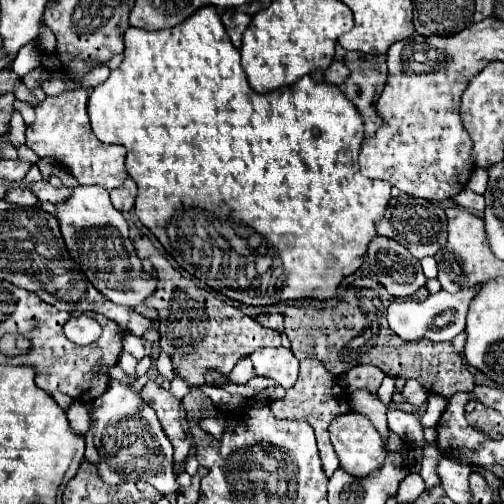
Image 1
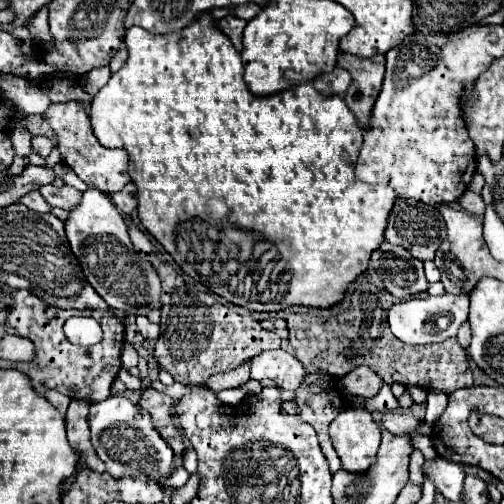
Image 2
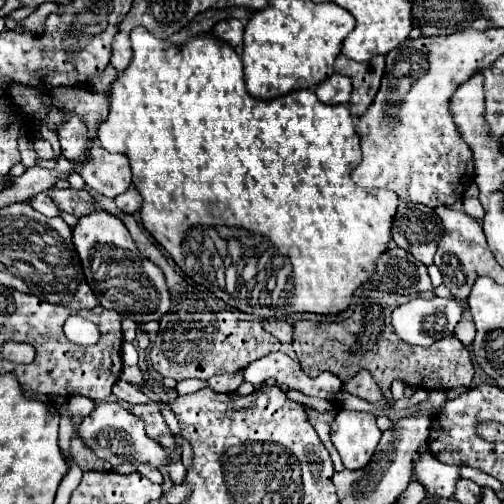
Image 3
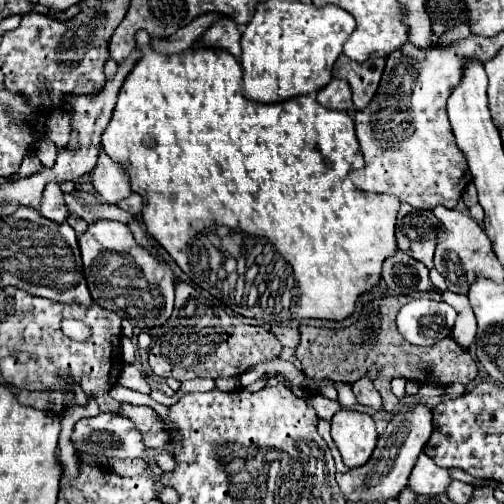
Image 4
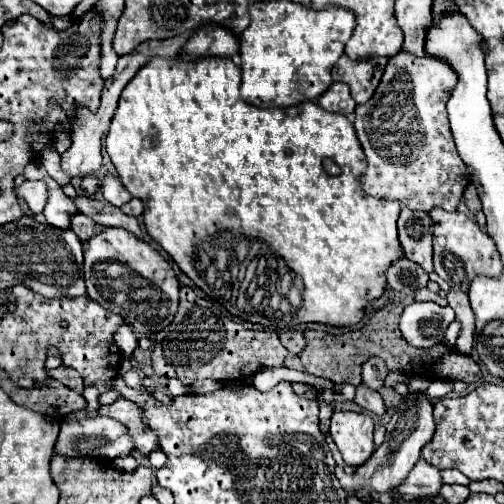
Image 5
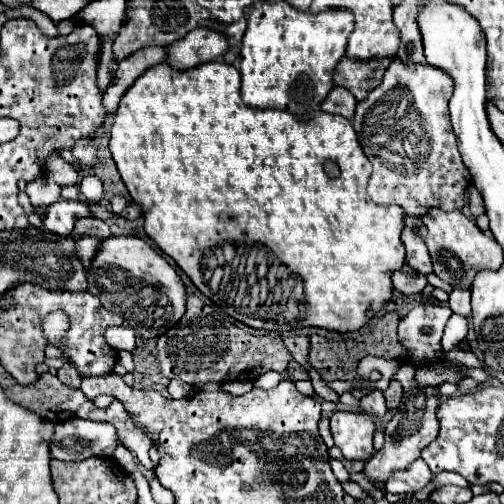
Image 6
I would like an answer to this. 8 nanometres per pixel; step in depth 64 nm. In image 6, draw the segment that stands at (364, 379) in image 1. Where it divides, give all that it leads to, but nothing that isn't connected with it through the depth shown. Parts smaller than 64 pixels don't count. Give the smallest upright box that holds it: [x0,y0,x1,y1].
[360,390,386,418]

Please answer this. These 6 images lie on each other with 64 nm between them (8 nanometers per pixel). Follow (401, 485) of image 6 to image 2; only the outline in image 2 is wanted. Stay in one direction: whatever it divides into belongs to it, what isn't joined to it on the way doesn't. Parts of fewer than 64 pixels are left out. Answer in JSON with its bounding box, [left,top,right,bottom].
[424,456,466,502]

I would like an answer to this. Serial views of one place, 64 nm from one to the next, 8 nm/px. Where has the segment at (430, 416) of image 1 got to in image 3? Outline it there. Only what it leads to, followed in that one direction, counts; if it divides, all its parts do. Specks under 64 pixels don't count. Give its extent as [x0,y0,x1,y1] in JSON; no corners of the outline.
[429,390,447,416]

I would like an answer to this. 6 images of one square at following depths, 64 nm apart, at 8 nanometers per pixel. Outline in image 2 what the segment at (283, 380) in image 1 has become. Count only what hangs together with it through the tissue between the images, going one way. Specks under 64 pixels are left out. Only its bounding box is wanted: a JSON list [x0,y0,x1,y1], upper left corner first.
[250,350,304,390]

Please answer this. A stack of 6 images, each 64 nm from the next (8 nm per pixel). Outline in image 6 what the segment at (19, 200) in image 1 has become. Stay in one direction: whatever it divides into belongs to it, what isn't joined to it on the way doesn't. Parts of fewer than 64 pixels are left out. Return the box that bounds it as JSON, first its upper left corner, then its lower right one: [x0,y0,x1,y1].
[44,198,90,236]

